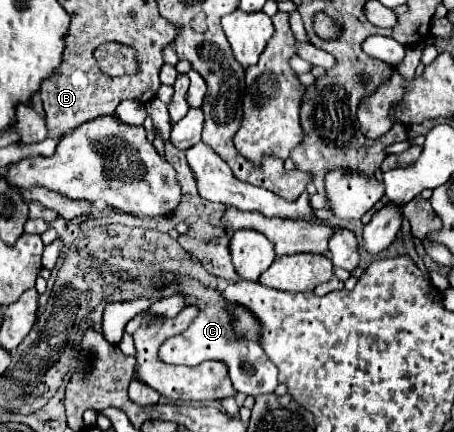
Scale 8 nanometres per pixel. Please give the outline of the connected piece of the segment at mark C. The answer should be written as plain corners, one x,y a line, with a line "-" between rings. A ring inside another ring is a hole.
163,273
151,277
151,287
153,289
171,289
173,293
183,295
185,305
193,305
199,309
197,317
191,321
189,329
183,333
169,337
161,349
159,349
159,359
165,365
177,365
177,367
197,367
203,363
203,359
213,359
225,363
229,369
229,379
233,381
233,389
243,395
261,395
261,393
273,393
277,383
277,367
265,357
261,347
253,341
247,341
243,337
237,339
233,333
233,317
229,311
229,303
221,297
219,289
205,287
203,283
191,279
191,277
181,277
175,273

